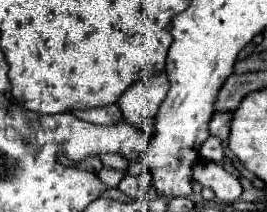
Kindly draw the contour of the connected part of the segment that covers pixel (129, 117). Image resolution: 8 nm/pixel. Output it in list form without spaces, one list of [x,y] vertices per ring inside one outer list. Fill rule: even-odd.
[[[158,72],[148,78],[138,78],[118,100],[124,120],[134,124],[148,138],[154,132],[154,116],[160,102],[168,92],[166,72]]]

